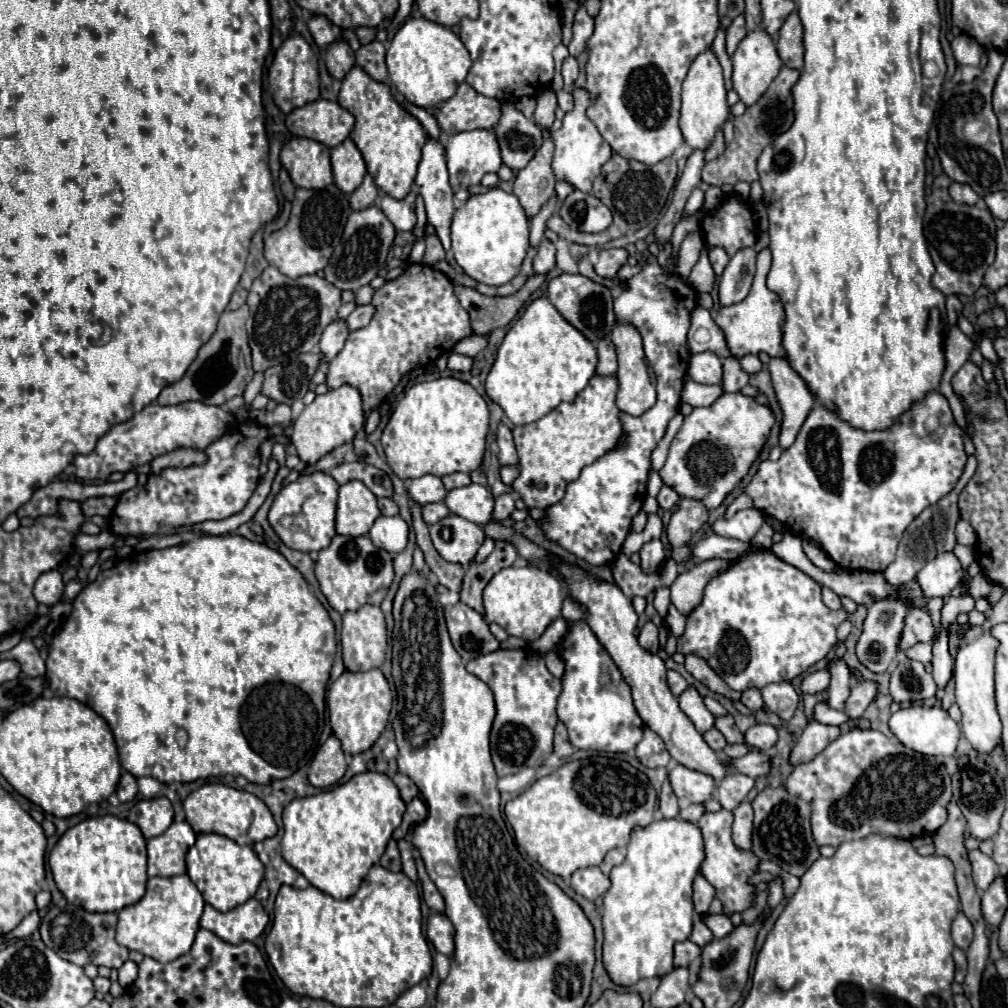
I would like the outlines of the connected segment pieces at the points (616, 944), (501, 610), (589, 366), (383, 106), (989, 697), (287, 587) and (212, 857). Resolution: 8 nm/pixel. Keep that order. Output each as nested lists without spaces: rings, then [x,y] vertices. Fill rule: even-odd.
[[[660,819],[644,829],[636,829],[626,847],[626,859],[622,865],[610,871],[610,889],[604,895],[604,969],[610,979],[620,987],[636,985],[640,979],[664,977],[674,969],[672,947],[686,941],[692,931],[694,905],[692,905],[692,881],[704,861],[704,845],[698,827],[682,819]]]
[[[520,565],[506,567],[496,573],[484,589],[484,617],[488,623],[498,623],[508,631],[508,635],[524,637],[528,641],[538,639],[544,629],[560,617],[560,609],[564,603],[562,583],[560,579],[544,567],[536,565]]]
[[[534,299],[506,333],[496,361],[486,377],[486,393],[498,403],[514,425],[538,421],[562,401],[572,401],[596,371],[598,353],[574,325],[546,299]]]
[[[358,65],[342,79],[338,103],[356,117],[356,125],[350,133],[350,139],[360,149],[368,173],[372,175],[378,189],[390,195],[392,199],[404,199],[414,185],[422,145],[426,141],[426,133],[420,121],[400,109],[400,105],[392,99],[388,85],[372,81]]]
[[[982,633],[980,637],[976,637],[958,651],[956,669],[954,669],[956,703],[962,711],[962,733],[974,749],[984,753],[992,751],[998,745],[1002,733],[1002,725],[994,701],[994,655],[998,645],[1000,643],[990,633]]]
[[[202,535],[190,543],[142,551],[132,557],[122,559],[112,569],[102,571],[72,603],[72,613],[62,625],[60,633],[54,635],[46,659],[46,679],[54,695],[72,697],[80,703],[86,703],[98,715],[102,715],[116,739],[120,765],[134,777],[152,777],[160,783],[190,783],[196,779],[218,777],[218,775],[242,775],[250,783],[266,785],[278,779],[290,777],[298,767],[312,761],[312,749],[318,751],[320,733],[324,727],[326,711],[326,689],[336,655],[336,637],[334,623],[328,617],[328,611],[322,603],[310,593],[308,583],[294,569],[284,555],[266,545],[248,541],[240,535]]]
[[[200,833],[196,837],[196,843],[186,855],[186,867],[190,879],[204,895],[204,901],[222,913],[232,911],[236,905],[242,905],[244,901],[254,897],[264,877],[264,865],[252,851],[252,847],[238,845],[232,839],[218,833]]]

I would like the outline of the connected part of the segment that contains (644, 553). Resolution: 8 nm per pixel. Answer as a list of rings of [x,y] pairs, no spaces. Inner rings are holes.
[[[658,539],[646,543],[640,549],[640,567],[644,573],[654,573],[666,559],[666,551]]]

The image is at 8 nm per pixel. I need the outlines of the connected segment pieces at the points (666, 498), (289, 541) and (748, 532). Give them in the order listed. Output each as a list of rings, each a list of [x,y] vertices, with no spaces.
[[[664,485],[662,489],[660,489],[660,493],[658,493],[658,505],[660,505],[660,509],[662,511],[670,511],[672,509],[672,505],[680,499],[678,495],[676,495],[676,491],[674,489],[670,489],[668,485]]]
[[[326,473],[300,475],[296,481],[282,487],[282,491],[276,495],[270,507],[268,521],[286,547],[310,553],[326,549],[330,545],[332,537],[336,535],[334,513],[336,513],[338,489],[340,485]]]
[[[744,509],[730,519],[724,519],[724,517],[716,519],[712,529],[720,537],[740,539],[748,543],[756,535],[756,531],[762,527],[762,523],[764,523],[764,515],[758,509]]]

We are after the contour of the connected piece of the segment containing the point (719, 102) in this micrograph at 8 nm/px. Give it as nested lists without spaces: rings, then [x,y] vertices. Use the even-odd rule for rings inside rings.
[[[706,51],[696,57],[692,63],[684,85],[682,85],[682,109],[680,109],[680,131],[684,135],[684,141],[690,149],[706,151],[716,133],[724,127],[728,119],[728,103],[726,103],[726,89],[722,79],[722,67],[712,51]]]

